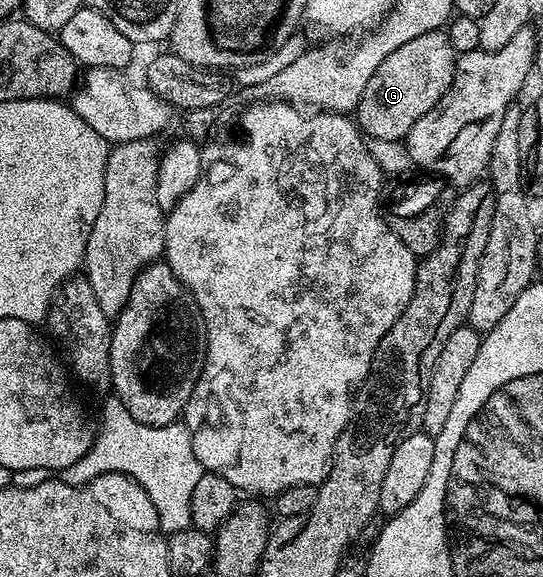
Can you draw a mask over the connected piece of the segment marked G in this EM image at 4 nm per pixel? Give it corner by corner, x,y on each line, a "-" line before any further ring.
445,30
420,33
420,37
412,37
412,41
404,41
400,49
388,53
388,57
380,61
376,73
372,73
372,81
364,85
364,93
356,108
356,122
362,135
380,137
380,141
405,140
412,125
416,125
416,121
420,121
420,117
424,117
424,113
428,113
428,109
432,109
452,85
455,62
456,52
452,49
452,41

